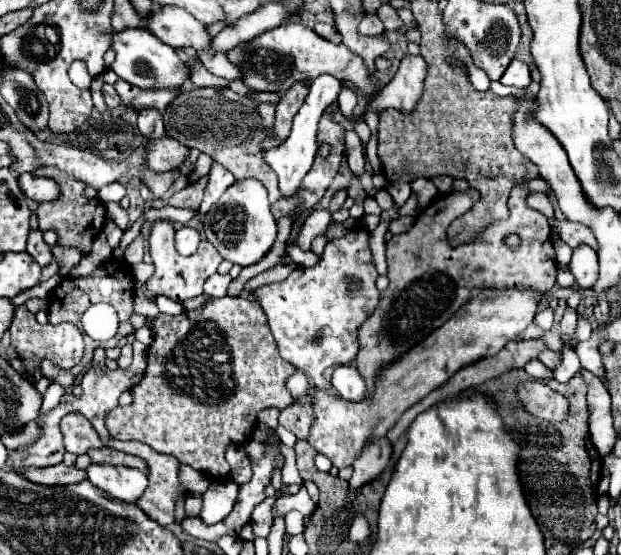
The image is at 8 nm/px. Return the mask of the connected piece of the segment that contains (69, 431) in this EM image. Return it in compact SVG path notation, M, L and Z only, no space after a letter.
M68 414L62 418L62 434L64 434L64 446L68 452L80 456L86 454L90 448L102 448L100 436L92 428L92 424L82 414Z

